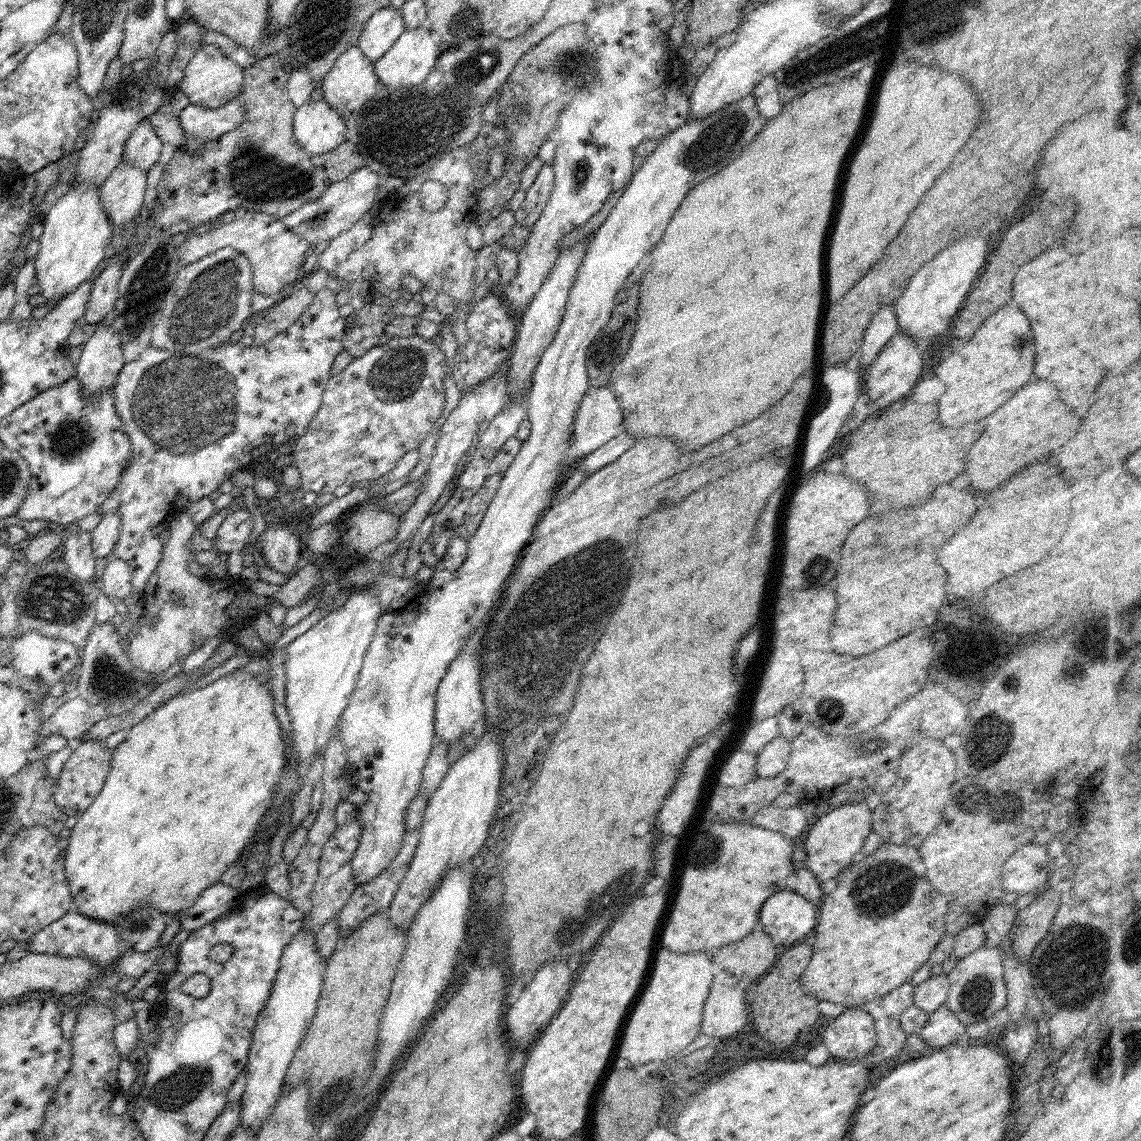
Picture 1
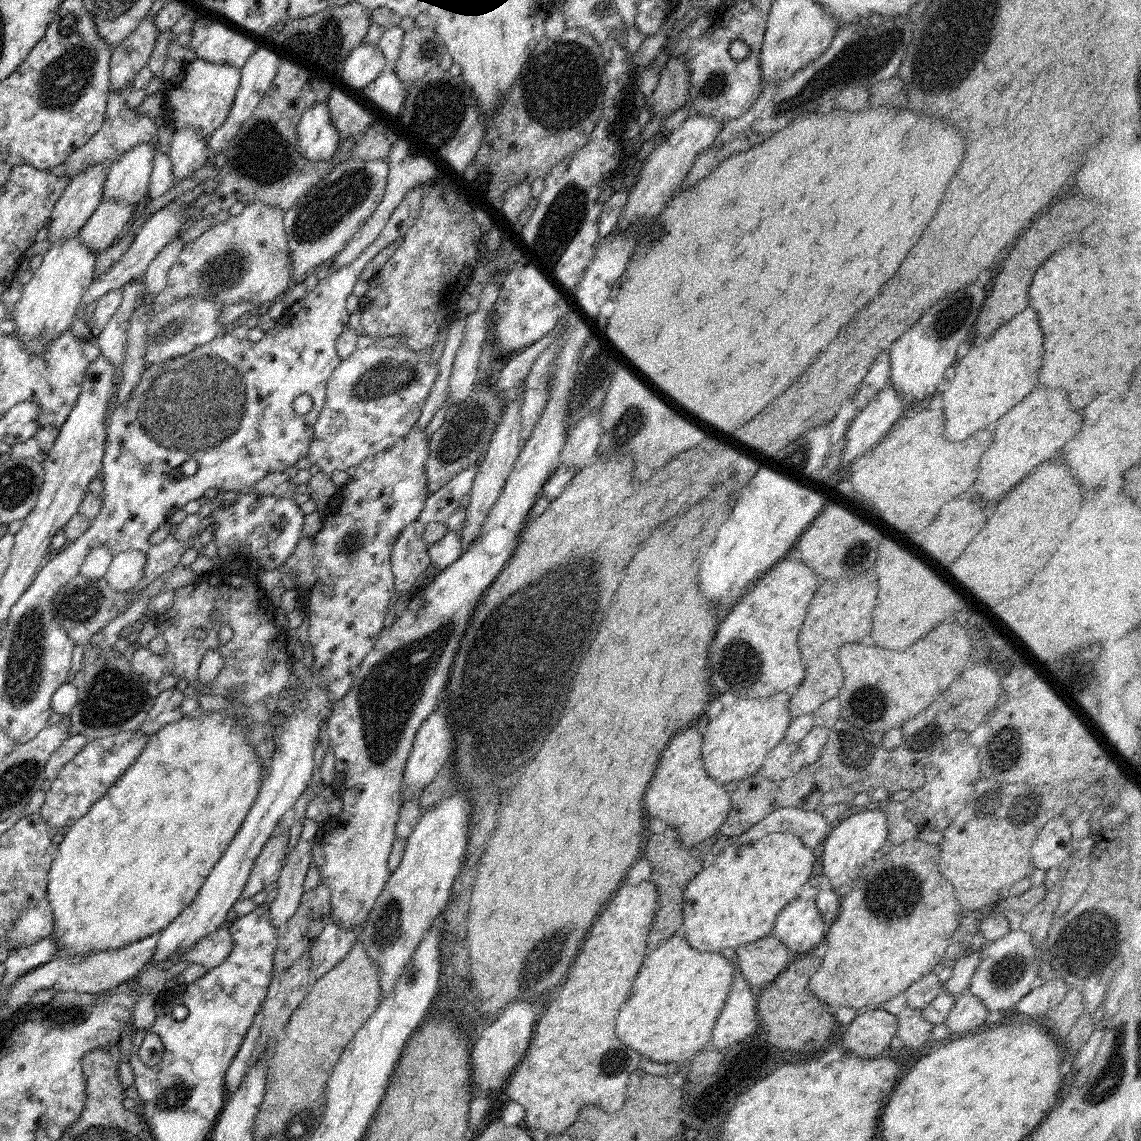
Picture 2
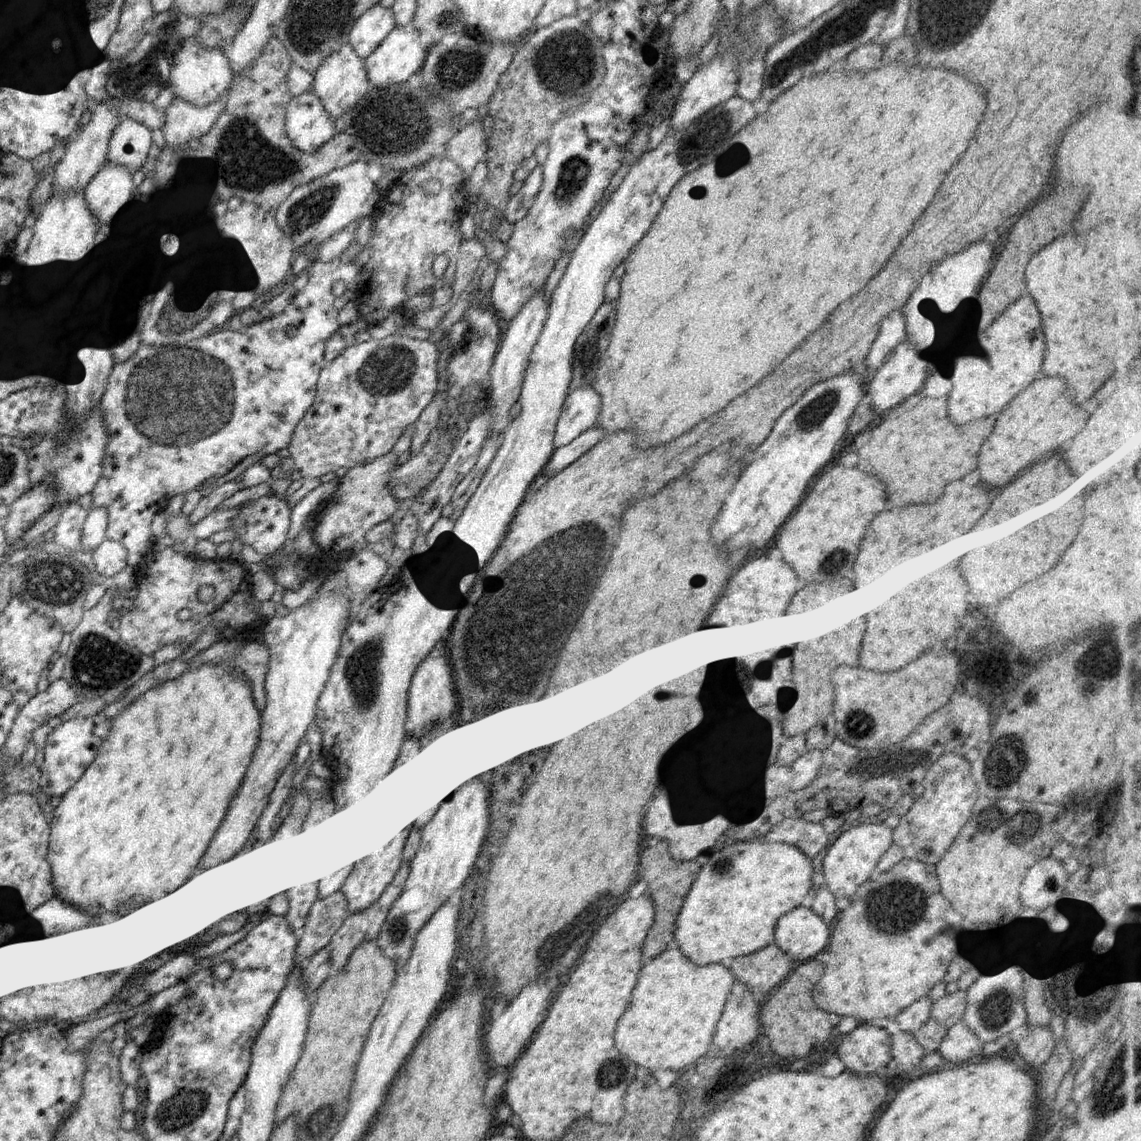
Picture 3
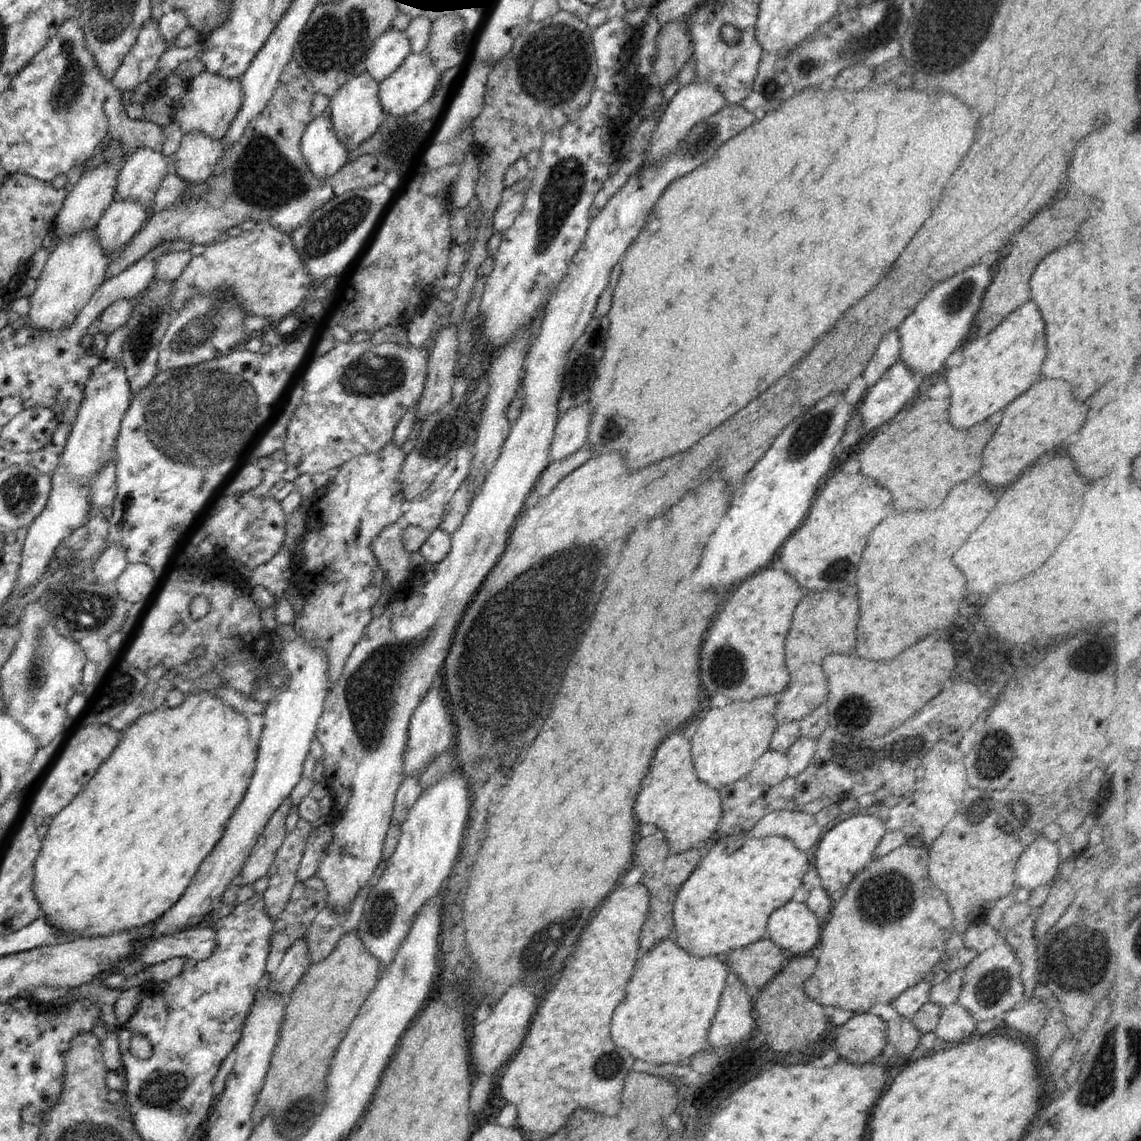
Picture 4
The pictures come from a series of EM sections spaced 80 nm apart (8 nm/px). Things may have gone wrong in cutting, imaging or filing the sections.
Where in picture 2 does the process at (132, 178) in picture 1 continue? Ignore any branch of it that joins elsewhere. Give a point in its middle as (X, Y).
(112, 219)

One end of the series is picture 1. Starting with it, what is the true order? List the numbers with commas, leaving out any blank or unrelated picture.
1, 3, 4, 2

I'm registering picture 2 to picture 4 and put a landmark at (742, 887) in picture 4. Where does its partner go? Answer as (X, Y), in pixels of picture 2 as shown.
(748, 883)

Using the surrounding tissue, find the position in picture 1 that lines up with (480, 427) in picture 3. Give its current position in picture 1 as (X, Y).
(492, 440)

